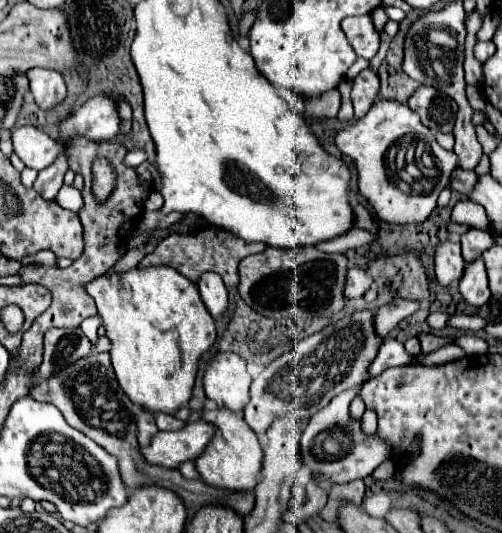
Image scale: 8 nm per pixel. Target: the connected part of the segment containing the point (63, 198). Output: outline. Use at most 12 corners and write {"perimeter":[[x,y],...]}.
{"perimeter":[[63,185],[55,201],[69,211],[83,207],[81,191]]}

